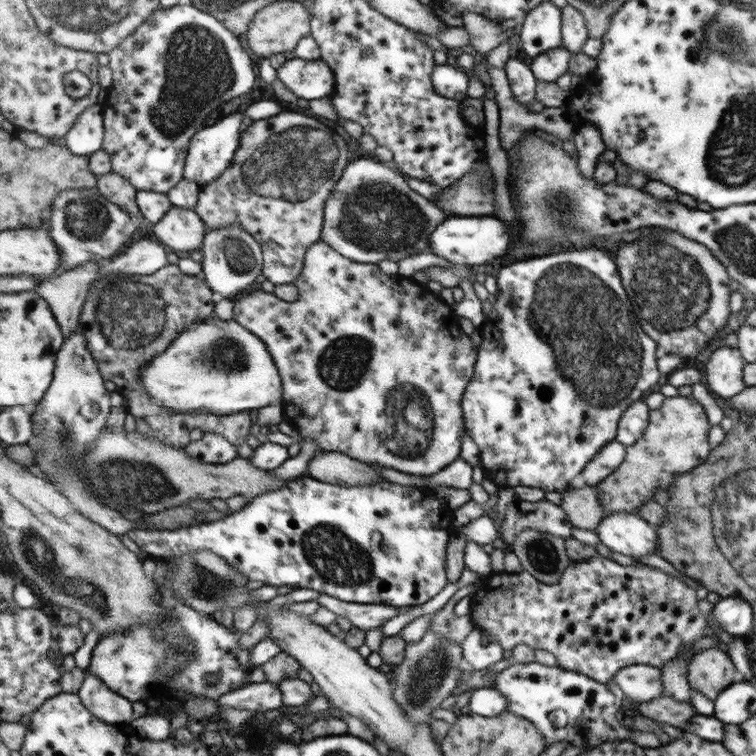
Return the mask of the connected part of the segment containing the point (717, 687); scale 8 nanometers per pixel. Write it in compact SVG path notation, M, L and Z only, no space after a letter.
M717 646L696 652L687 666L690 687L713 701L734 682L735 664L732 661Z

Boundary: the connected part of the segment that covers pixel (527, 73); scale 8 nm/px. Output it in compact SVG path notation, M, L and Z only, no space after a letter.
M510 57L509 62L507 62L506 72L514 99L520 104L532 102L536 98L536 78L531 68L516 57Z

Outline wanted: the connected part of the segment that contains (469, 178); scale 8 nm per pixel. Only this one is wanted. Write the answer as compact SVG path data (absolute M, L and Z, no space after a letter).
M481 166L476 174L469 172L459 182L444 188L433 203L444 212L460 217L494 216L493 185L489 185L488 189L485 183L482 184L484 189L478 186L478 181L486 181L490 176L490 167Z

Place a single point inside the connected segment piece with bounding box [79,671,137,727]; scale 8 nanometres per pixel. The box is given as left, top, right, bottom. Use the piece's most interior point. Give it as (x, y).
(103, 701)

